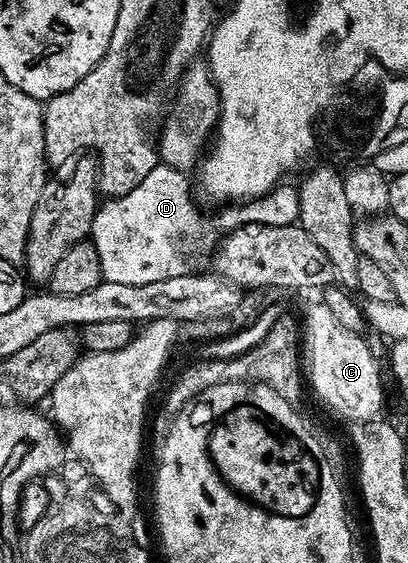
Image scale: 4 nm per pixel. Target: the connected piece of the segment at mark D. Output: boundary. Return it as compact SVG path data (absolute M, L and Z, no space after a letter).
M158 163L154 167L154 171L150 171L150 175L146 175L146 179L142 179L142 183L138 183L138 187L134 187L134 191L130 191L126 195L121 197L114 197L105 200L103 204L99 206L92 220L92 231L90 234L91 243L98 251L98 258L101 264L101 275L103 280L110 283L126 283L126 284L146 284L153 282L161 282L164 279L171 279L175 276L190 275L191 273L199 274L204 261L213 256L214 250L217 248L218 243L213 241L212 233L208 233L208 225L200 225L200 221L196 221L196 215L200 211L197 203L192 202L194 197L193 186L190 185L184 189L184 176L185 174L179 169L175 169L172 166Z

